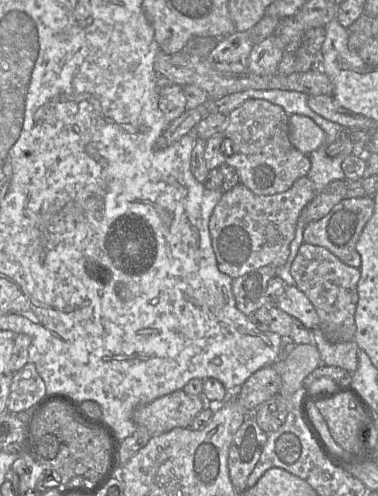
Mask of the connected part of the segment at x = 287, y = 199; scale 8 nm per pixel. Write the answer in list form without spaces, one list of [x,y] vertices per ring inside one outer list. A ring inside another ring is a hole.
[[[306,176],[296,180],[289,190],[274,195],[256,195],[242,183],[224,192],[209,219],[212,246],[220,272],[234,279],[263,266],[272,265],[280,268],[285,265],[296,234],[299,216],[316,195],[314,183]]]

